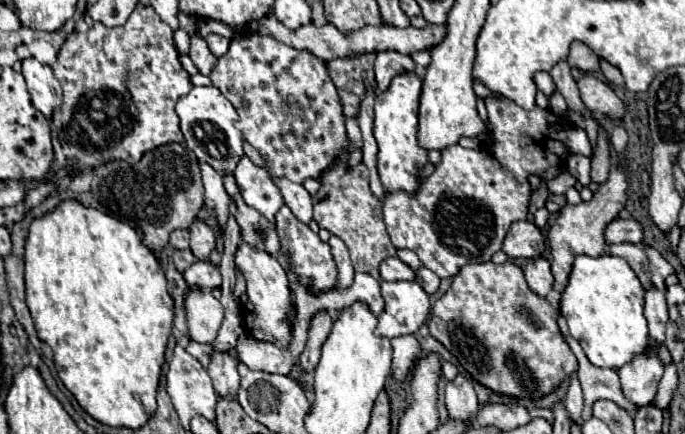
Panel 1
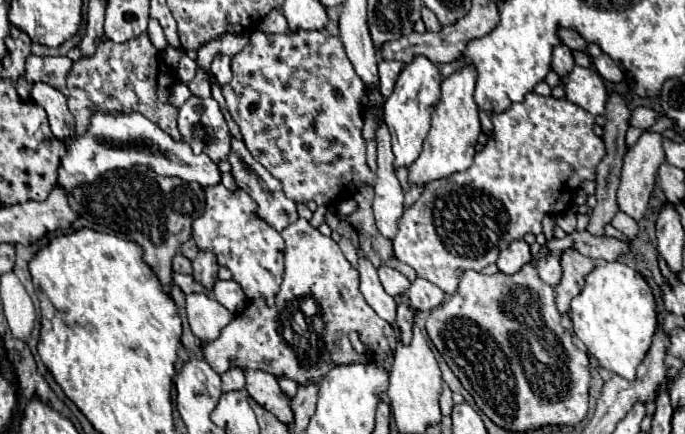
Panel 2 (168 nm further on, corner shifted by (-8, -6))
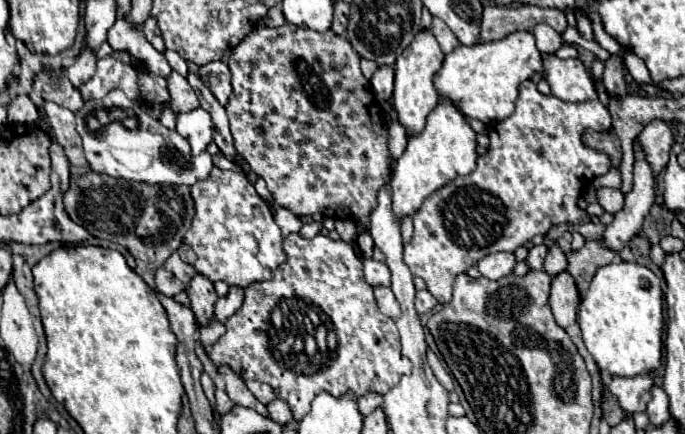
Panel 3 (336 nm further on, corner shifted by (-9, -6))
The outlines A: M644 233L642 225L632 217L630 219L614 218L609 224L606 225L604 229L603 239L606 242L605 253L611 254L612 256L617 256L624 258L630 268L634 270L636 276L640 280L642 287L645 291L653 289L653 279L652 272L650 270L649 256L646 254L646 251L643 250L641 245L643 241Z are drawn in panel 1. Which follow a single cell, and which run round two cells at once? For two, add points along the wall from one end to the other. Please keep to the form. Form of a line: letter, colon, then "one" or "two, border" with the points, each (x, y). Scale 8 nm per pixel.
A: two, border (607, 245), (625, 242), (640, 245)

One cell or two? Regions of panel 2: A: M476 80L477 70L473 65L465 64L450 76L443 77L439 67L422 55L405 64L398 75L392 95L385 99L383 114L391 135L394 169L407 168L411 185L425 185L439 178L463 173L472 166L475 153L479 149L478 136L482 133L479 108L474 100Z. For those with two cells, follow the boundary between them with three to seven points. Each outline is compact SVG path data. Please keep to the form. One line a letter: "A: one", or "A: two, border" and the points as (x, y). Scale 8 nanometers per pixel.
A: two, border (443, 77), (439, 85), (439, 99), (431, 113), (430, 126), (422, 147), (407, 168)

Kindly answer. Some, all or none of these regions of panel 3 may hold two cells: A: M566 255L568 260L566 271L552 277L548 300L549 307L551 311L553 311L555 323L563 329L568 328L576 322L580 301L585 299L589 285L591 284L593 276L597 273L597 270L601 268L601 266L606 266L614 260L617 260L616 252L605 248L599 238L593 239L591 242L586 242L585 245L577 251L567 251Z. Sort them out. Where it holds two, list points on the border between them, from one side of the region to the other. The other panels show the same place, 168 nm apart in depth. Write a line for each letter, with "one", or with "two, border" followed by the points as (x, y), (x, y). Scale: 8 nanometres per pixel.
A: two, border (565, 271), (574, 279), (580, 300)

